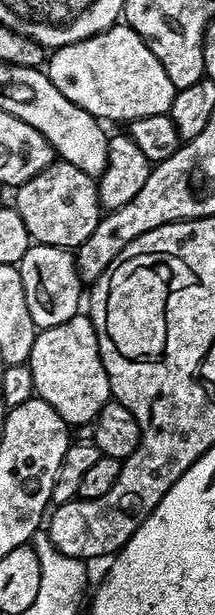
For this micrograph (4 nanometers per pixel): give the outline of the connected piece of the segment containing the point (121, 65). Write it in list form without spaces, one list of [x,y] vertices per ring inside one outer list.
[[[116,26],[107,28],[99,36],[85,38],[82,44],[66,44],[58,50],[50,53],[45,64],[47,77],[77,106],[89,110],[100,122],[107,120],[140,120],[153,114],[161,114],[171,107],[171,97],[173,89],[169,78],[163,74],[161,62],[155,60],[153,50],[140,41],[130,28],[126,26]]]

